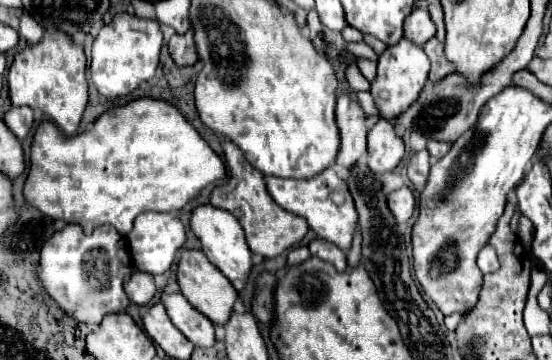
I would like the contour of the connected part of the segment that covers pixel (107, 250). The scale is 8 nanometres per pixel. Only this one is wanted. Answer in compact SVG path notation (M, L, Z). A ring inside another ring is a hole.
M66 225L62 231L56 231L40 251L38 279L42 287L64 313L86 325L100 325L106 313L126 311L130 299L124 293L122 283L130 273L132 259L126 239L112 225L100 225L90 235L84 235L80 225ZM86 265L96 265L96 287L90 285Z

